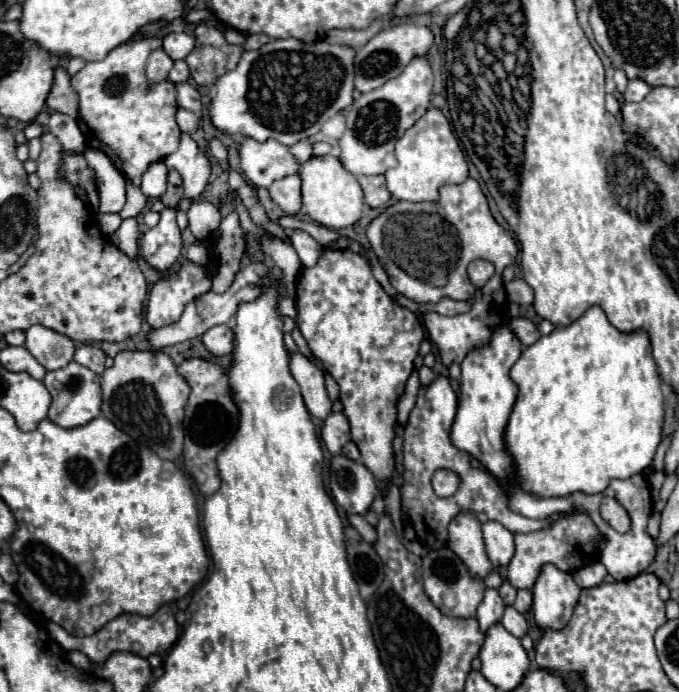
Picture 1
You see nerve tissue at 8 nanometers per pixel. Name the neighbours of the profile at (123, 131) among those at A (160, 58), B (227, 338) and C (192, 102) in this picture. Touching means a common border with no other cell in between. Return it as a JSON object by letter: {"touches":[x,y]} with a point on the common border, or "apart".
{"A":{"touches":[146,66]},"B":"apart","C":{"touches":[176,96]}}

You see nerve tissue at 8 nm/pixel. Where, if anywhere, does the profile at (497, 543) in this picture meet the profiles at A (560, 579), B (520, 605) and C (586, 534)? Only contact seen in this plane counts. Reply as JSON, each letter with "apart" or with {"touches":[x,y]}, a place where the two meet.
{"A":"apart","B":"apart","C":{"touches":[514,549]}}

